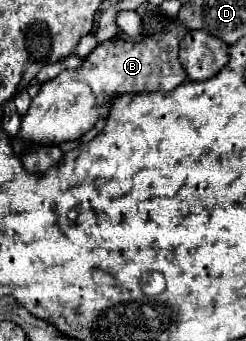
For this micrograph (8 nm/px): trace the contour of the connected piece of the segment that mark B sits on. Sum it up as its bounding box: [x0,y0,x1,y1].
[16,25,186,143]

